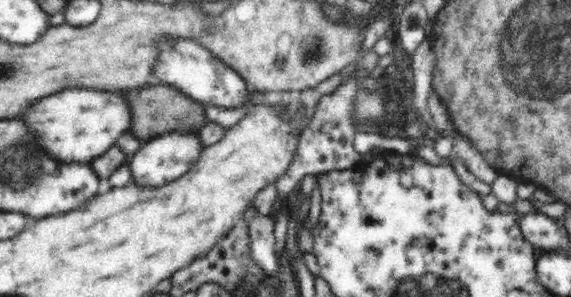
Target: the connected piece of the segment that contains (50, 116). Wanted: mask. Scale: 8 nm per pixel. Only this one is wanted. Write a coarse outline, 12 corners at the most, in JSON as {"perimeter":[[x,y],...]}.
{"perimeter":[[70,87],[22,116],[38,148],[90,163],[127,132],[123,94]]}

